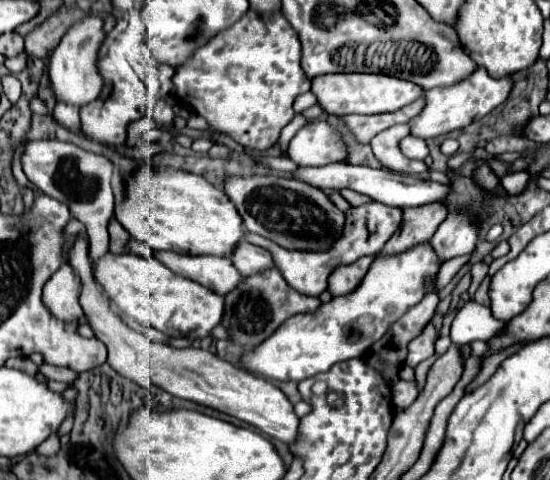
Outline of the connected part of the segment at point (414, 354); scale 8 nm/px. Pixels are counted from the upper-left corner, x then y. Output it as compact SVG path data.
M431 322L425 324L425 328L421 330L421 334L417 338L413 338L413 342L409 342L409 356L407 356L405 364L409 364L411 368L415 368L425 358L431 358L433 352L435 352L435 340L437 340L437 336L439 336L439 332L435 330L435 326Z

